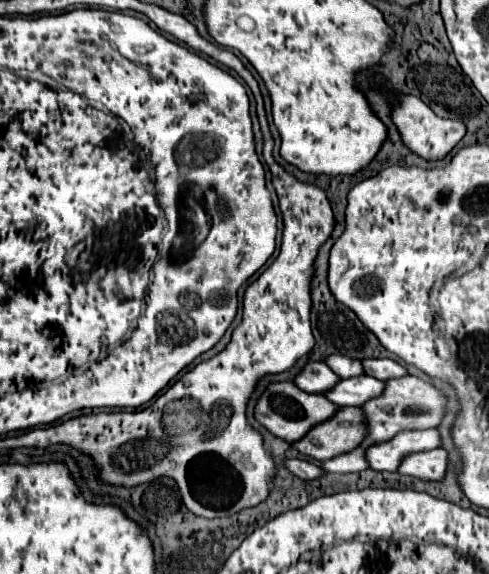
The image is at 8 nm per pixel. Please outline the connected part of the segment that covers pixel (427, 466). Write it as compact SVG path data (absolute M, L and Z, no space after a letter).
M444 448L410 454L406 456L406 460L402 460L398 468L400 474L410 474L420 480L444 480L446 470L448 470L448 452Z

